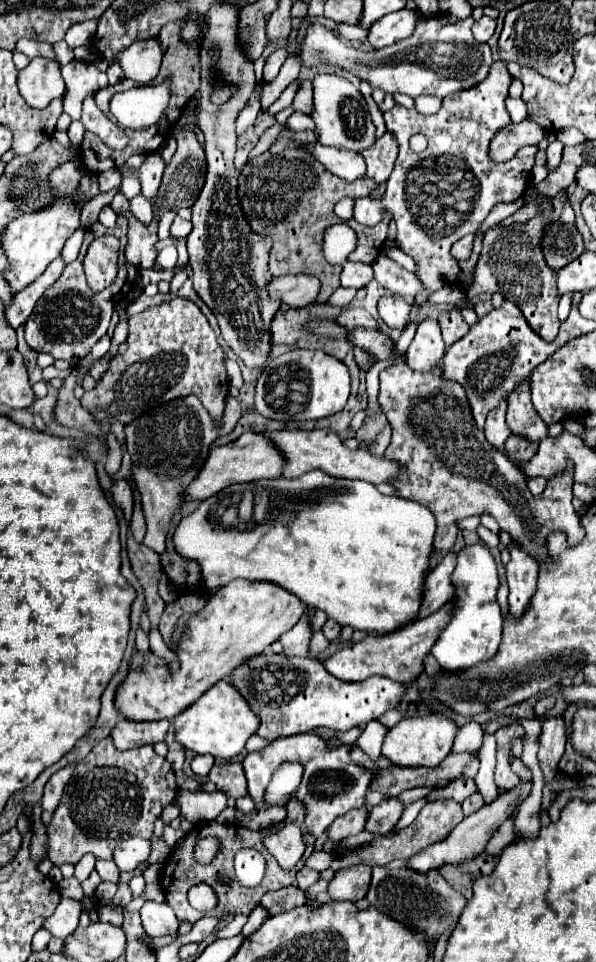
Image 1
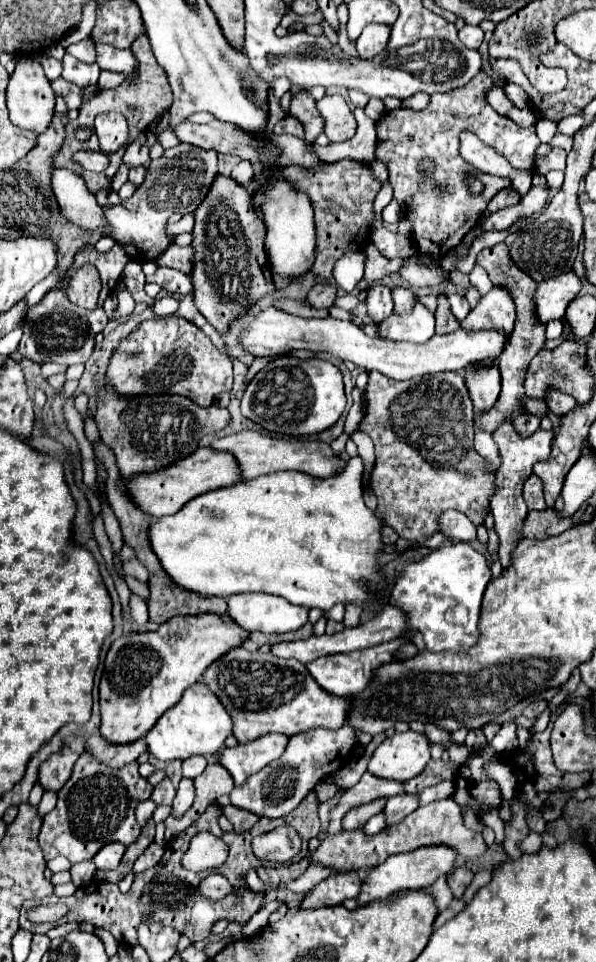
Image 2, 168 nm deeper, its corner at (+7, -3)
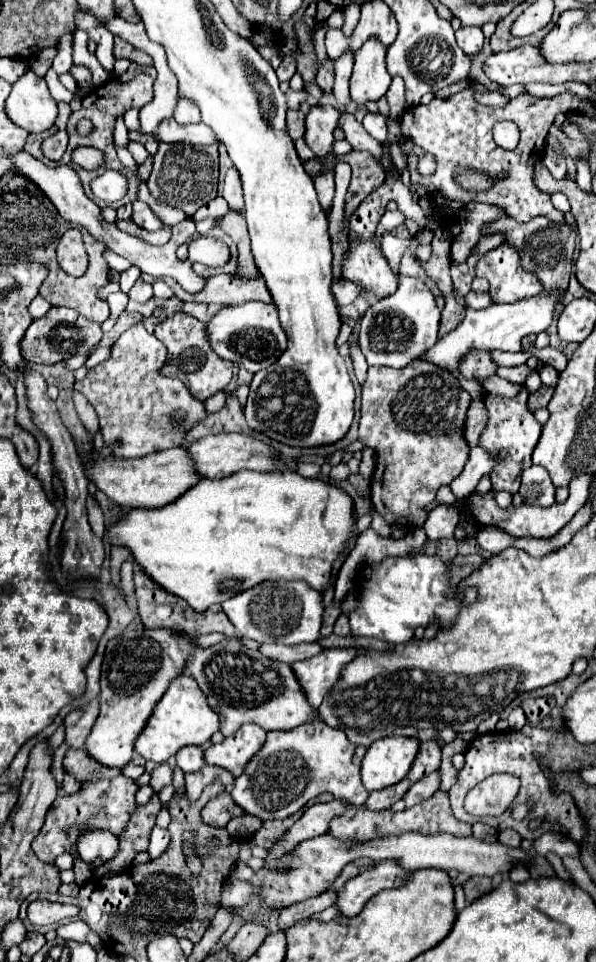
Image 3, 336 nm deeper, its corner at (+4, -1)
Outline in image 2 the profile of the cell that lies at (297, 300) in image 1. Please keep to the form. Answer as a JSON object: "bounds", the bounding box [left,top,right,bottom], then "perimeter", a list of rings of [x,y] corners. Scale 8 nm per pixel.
{"bounds":[307,283,335,309],"perimeter":[[[317,283],[315,287],[311,287],[307,301],[311,307],[315,309],[323,309],[323,307],[331,307],[335,301],[335,287],[331,283]]]}

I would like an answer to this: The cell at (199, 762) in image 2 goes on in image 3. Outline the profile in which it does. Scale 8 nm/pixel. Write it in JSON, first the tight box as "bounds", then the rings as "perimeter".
{"bounds":[176,745,204,773],"perimeter":[[[186,745],[186,747],[178,749],[178,753],[176,753],[176,765],[184,773],[194,773],[200,767],[204,767],[202,755],[204,755],[204,751],[202,751],[200,745]]]}

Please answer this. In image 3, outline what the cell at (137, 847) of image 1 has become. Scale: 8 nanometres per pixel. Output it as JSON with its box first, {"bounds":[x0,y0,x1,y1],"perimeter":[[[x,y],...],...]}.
{"bounds":[78,829,118,863],"perimeter":[[[86,829],[78,837],[78,853],[86,863],[94,859],[110,861],[118,853],[118,837],[106,829]]]}

